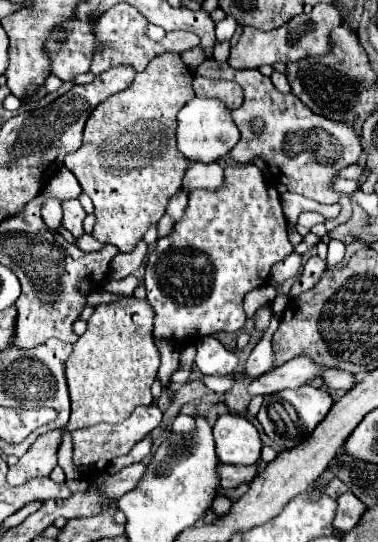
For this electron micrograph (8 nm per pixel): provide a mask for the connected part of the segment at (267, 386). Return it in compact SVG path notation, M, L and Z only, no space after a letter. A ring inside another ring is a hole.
M295 357L285 365L275 367L269 373L263 373L261 377L253 379L247 391L251 397L255 397L255 395L273 395L283 389L299 389L301 385L319 377L323 371L327 371L327 367L315 365L309 357Z

